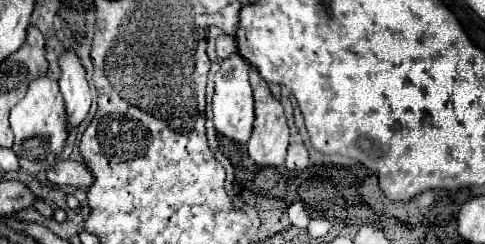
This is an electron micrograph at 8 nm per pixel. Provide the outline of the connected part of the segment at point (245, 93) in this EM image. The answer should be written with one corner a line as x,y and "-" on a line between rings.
229,55
221,61
219,71
215,73
215,93
213,93
213,125
215,129
235,141
247,143
253,129
253,93
249,83
249,65
239,55

